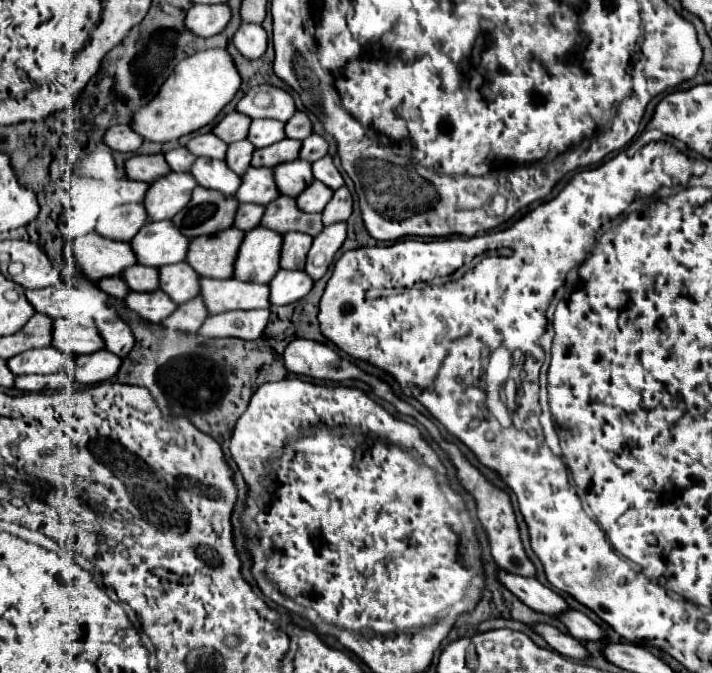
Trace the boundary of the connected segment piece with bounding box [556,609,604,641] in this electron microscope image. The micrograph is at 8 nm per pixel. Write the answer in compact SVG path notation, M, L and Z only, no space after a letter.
M570 609L570 611L562 613L562 615L558 615L556 619L562 621L564 627L568 629L568 633L572 637L580 639L580 641L582 639L586 639L586 641L600 641L604 637L604 631L594 621L590 621L584 613L580 613L580 611Z

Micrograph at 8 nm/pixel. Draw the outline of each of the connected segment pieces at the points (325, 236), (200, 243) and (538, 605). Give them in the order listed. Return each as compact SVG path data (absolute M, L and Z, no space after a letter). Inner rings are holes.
M336 223L330 227L324 227L320 235L314 237L314 243L308 251L306 259L306 273L312 281L318 281L334 261L336 251L342 247L346 239L346 223Z
M230 227L216 237L196 237L190 241L186 263L200 275L212 279L228 279L234 273L234 261L244 233Z
M498 569L496 577L498 577L500 585L504 585L524 605L528 605L530 609L534 609L538 613L546 613L546 615L556 617L558 613L568 609L566 601L558 593L554 593L552 589L538 583L536 577L522 577L516 573L508 573L504 569Z

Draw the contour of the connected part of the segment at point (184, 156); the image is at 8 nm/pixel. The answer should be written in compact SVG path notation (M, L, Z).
M178 147L178 149L168 151L168 153L164 155L164 159L166 159L166 163L168 163L168 167L170 167L172 171L180 173L180 171L188 171L190 165L192 165L192 161L194 161L196 157L192 157L192 153L188 153L184 147Z

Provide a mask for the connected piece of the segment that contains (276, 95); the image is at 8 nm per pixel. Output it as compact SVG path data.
M270 85L252 87L236 105L238 113L248 115L250 119L276 119L286 123L294 113L294 99L290 93Z

